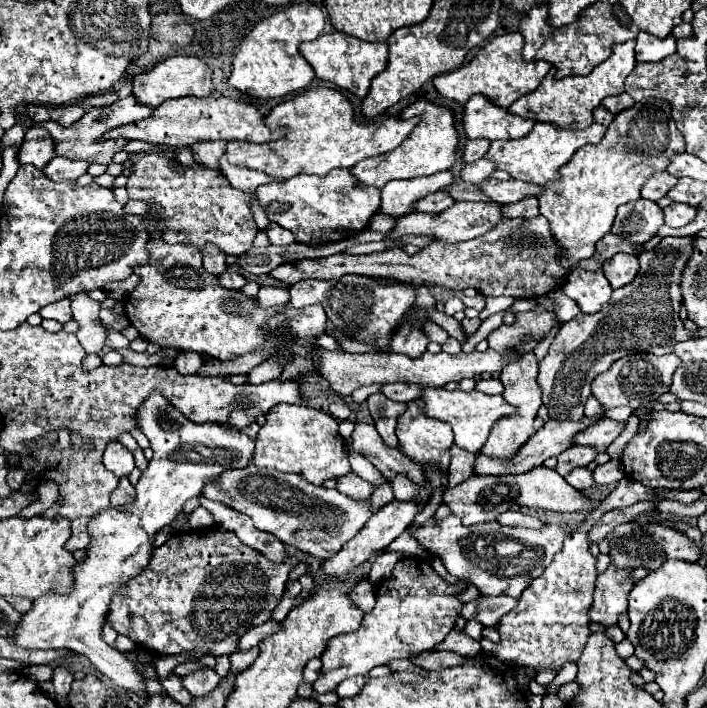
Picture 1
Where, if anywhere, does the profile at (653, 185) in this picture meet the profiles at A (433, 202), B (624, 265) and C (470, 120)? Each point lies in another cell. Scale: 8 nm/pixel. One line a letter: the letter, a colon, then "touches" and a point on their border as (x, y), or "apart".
A: apart
B: apart
C: apart

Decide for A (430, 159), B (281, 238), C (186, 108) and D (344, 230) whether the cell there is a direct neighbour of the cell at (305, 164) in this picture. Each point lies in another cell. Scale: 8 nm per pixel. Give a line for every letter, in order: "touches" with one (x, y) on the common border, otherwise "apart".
A: touches (397, 145)
B: apart
C: touches (263, 142)
D: touches (316, 174)

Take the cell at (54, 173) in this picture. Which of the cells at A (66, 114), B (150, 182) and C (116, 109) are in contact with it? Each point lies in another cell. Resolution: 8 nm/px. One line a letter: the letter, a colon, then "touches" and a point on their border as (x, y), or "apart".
A: apart
B: apart
C: touches (72, 159)

